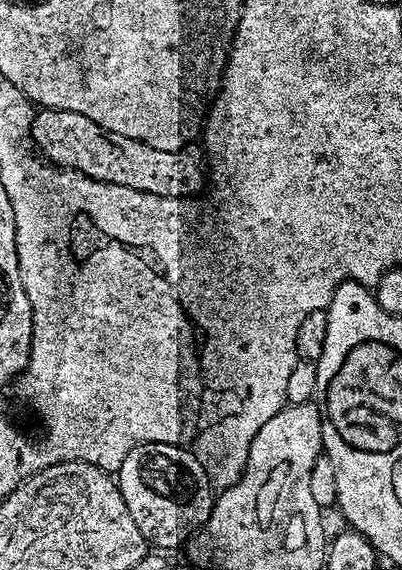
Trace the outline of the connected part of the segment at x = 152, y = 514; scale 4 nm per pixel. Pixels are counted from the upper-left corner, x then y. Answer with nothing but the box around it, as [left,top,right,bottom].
[115,444,215,550]

